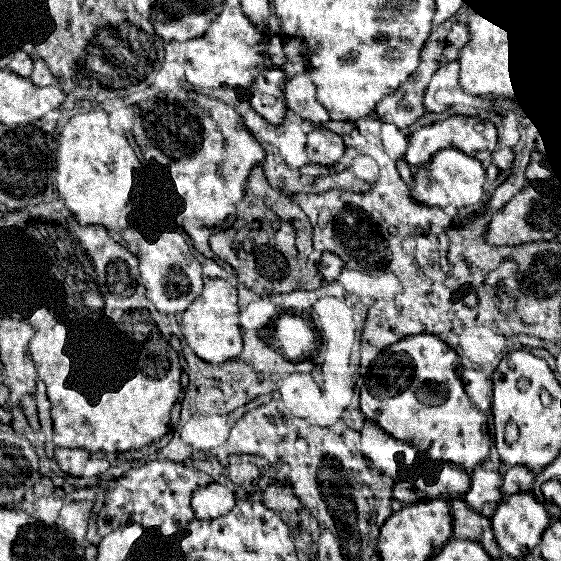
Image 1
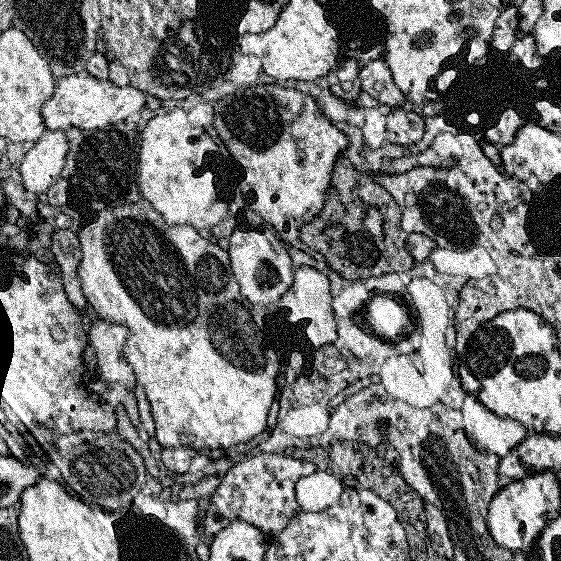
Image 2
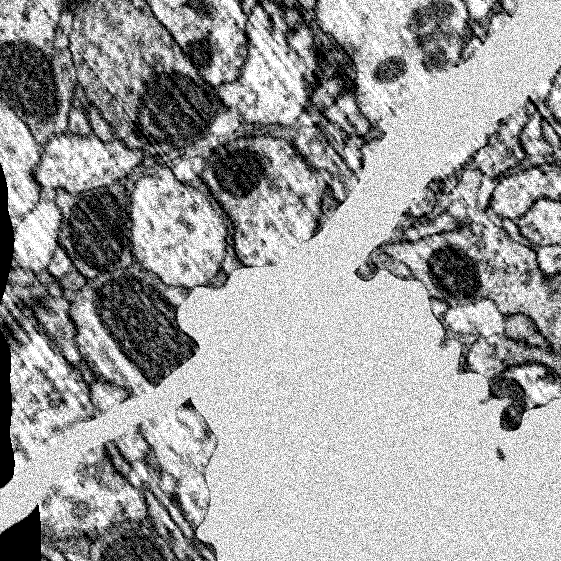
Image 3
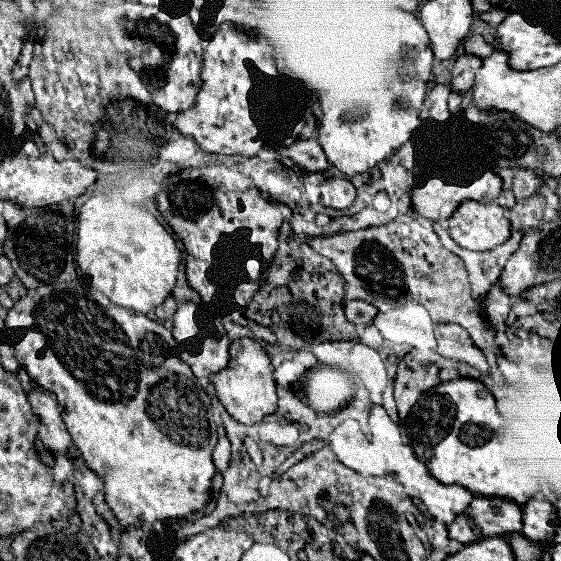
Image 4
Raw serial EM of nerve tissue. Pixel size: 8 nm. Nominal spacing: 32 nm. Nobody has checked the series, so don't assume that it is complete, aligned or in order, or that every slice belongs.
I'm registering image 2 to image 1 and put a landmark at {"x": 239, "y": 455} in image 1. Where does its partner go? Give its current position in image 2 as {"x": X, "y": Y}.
{"x": 343, "y": 443}

